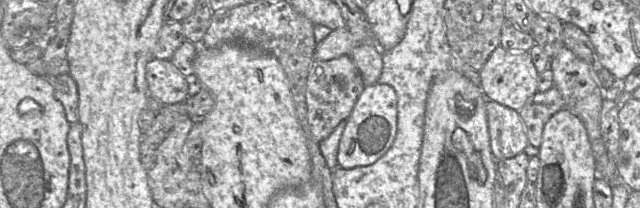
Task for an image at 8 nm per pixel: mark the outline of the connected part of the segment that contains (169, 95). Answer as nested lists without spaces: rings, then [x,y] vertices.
[[[152,58],[146,67],[150,97],[163,105],[183,103],[196,94],[191,78],[184,77],[170,60]]]

